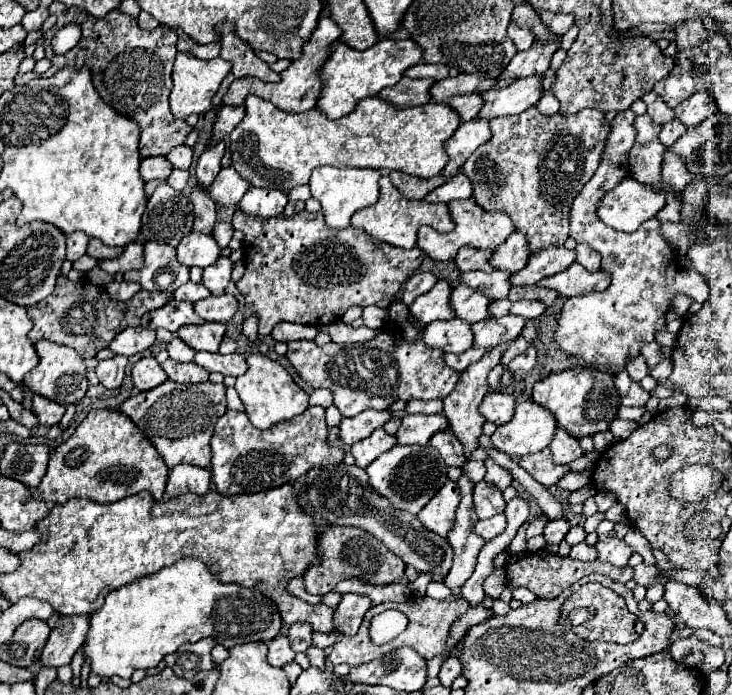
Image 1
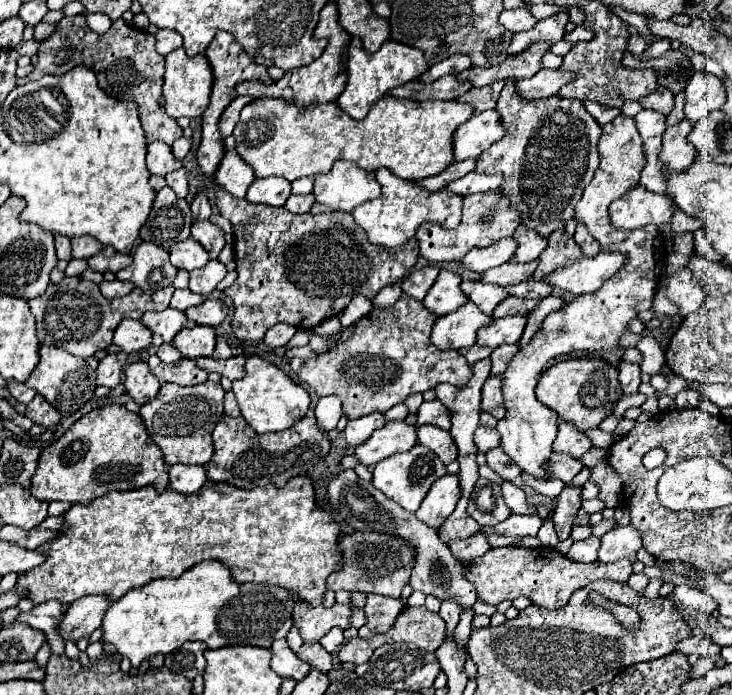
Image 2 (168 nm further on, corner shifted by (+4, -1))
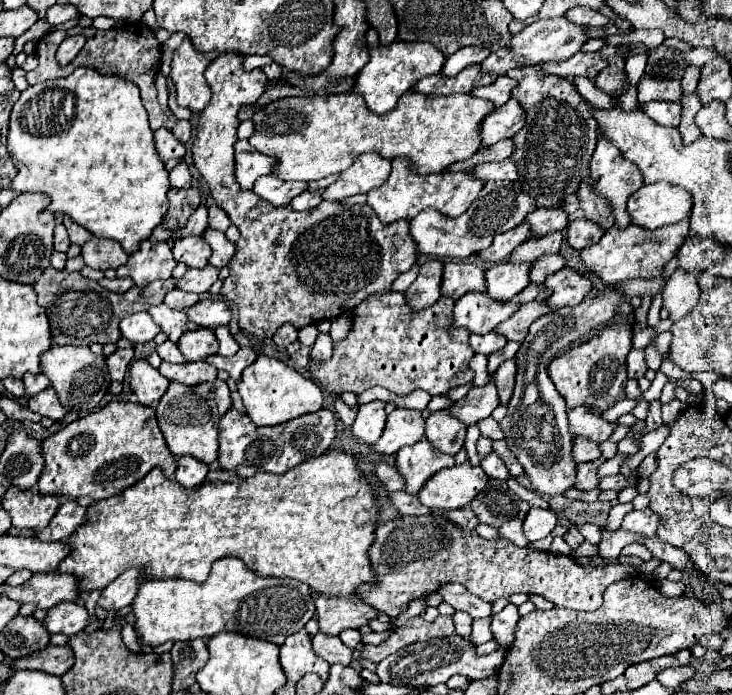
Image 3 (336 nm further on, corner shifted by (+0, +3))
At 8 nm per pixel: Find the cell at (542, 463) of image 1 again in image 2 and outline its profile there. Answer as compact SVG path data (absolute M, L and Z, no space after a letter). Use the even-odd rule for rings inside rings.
M552 454L548 468L550 468L550 476L552 476L552 478L558 478L558 480L562 480L564 484L568 484L568 482L584 468L584 464L582 464L578 458L574 458L574 456Z

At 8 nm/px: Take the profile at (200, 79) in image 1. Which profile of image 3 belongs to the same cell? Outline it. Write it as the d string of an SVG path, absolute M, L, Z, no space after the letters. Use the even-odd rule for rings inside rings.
M188 38L180 44L172 58L172 72L170 78L176 88L176 102L182 108L190 108L192 112L202 112L210 102L210 88L204 80L204 70L210 60L214 60L216 52L196 52Z

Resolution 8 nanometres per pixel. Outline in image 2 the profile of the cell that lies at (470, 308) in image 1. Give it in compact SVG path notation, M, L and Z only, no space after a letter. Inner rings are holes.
M480 280L462 282L462 292L472 300L484 314L494 312L494 308L508 296L506 288L498 288L498 284L482 284Z

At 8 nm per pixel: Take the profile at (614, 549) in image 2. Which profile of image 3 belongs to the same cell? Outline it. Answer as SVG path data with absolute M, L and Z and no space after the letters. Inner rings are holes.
M644 508L644 510L632 510L630 514L626 514L620 528L626 532L648 538L648 536L656 534L658 522L660 522L658 514L654 514L650 508Z

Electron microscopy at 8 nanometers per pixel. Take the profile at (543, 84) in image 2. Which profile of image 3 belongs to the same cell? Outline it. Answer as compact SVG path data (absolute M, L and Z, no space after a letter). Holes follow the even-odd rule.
M578 52L574 54L572 58L568 60L562 60L562 62L550 62L550 64L544 64L542 66L542 72L544 74L554 74L554 76L560 76L560 78L568 78L568 80L574 80L576 76L584 76L588 80L594 80L596 74L606 66L606 60L598 58L598 54L584 54L584 52Z

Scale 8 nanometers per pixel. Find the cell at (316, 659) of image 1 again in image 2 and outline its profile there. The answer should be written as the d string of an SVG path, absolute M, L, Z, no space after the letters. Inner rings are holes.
M306 642L306 644L298 650L298 658L304 660L304 662L308 662L312 668L318 668L318 670L324 672L324 674L328 674L328 672L334 668L334 664L332 664L332 654L326 652L320 642Z

